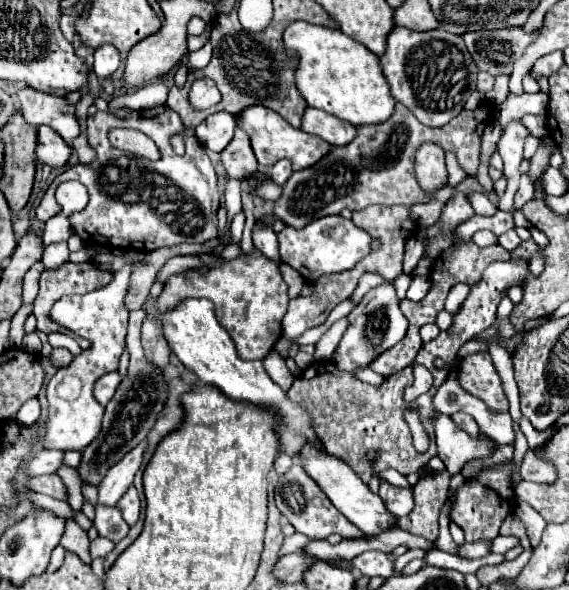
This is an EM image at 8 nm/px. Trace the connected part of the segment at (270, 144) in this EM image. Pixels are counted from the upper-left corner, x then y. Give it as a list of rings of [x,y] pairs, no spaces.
[[[247,106],[243,114],[239,114],[237,126],[247,132],[253,152],[259,160],[259,166],[273,166],[281,158],[289,158],[293,162],[293,170],[303,170],[313,166],[321,156],[325,156],[331,150],[329,142],[323,142],[323,138],[315,138],[313,134],[307,134],[299,128],[293,128],[287,120],[283,120],[273,110],[267,110],[265,106]]]

